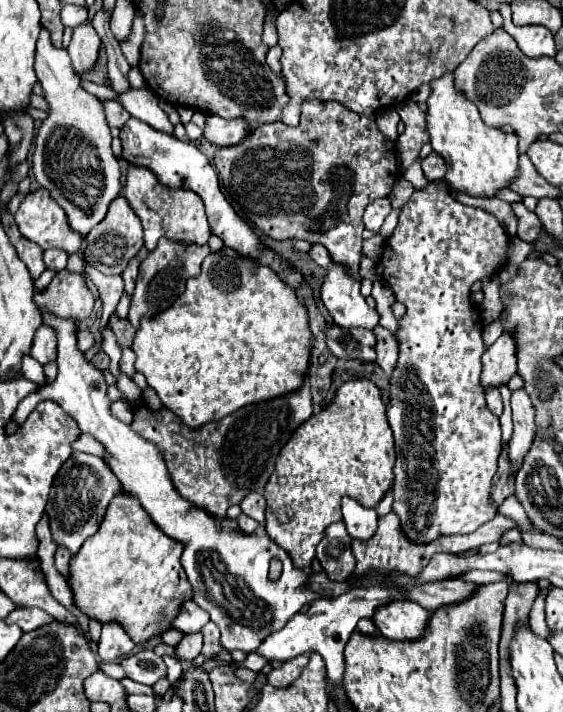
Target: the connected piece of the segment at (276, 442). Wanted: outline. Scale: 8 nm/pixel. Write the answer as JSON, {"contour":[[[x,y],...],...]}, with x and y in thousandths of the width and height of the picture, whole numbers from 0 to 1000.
{"contour":[[[542,532],[538,544],[524,552],[439,569],[393,591],[361,597],[350,605],[339,605],[293,572],[286,577],[272,577],[268,572],[250,569],[240,572],[236,580],[236,603],[290,633],[318,695],[346,704],[382,726],[400,726],[410,709],[425,709],[432,698],[449,690],[467,690],[478,667],[488,662],[488,647],[499,628],[513,619],[520,605],[556,583],[556,572],[549,532]]]}

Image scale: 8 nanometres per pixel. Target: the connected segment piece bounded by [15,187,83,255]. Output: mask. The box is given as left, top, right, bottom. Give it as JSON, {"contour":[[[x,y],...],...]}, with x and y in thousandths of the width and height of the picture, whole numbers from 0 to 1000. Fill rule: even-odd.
{"contour":[[[76,263],[44,277],[27,299],[27,310],[37,330],[73,350],[101,347],[126,358],[144,347],[144,330],[123,319],[115,296]]]}

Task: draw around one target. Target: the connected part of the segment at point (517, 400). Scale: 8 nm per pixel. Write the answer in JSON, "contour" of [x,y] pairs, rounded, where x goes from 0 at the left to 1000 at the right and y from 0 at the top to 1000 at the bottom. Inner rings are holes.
{"contour":[[[929,546],[915,549],[908,555],[908,574],[911,574],[911,614],[904,619],[904,650],[908,650],[908,664],[915,667],[936,639],[936,633],[947,625],[954,600],[950,600],[950,574]]]}

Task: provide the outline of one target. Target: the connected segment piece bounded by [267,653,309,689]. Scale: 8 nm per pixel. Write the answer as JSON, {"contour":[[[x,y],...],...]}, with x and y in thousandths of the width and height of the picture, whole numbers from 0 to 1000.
{"contour":[[[549,917],[538,920],[538,923],[524,923],[517,928],[506,928],[499,940],[481,940],[478,948],[474,948],[474,959],[488,962],[492,968],[503,968],[503,965],[517,962],[531,951],[538,937],[545,934],[545,926],[549,926]]]}

